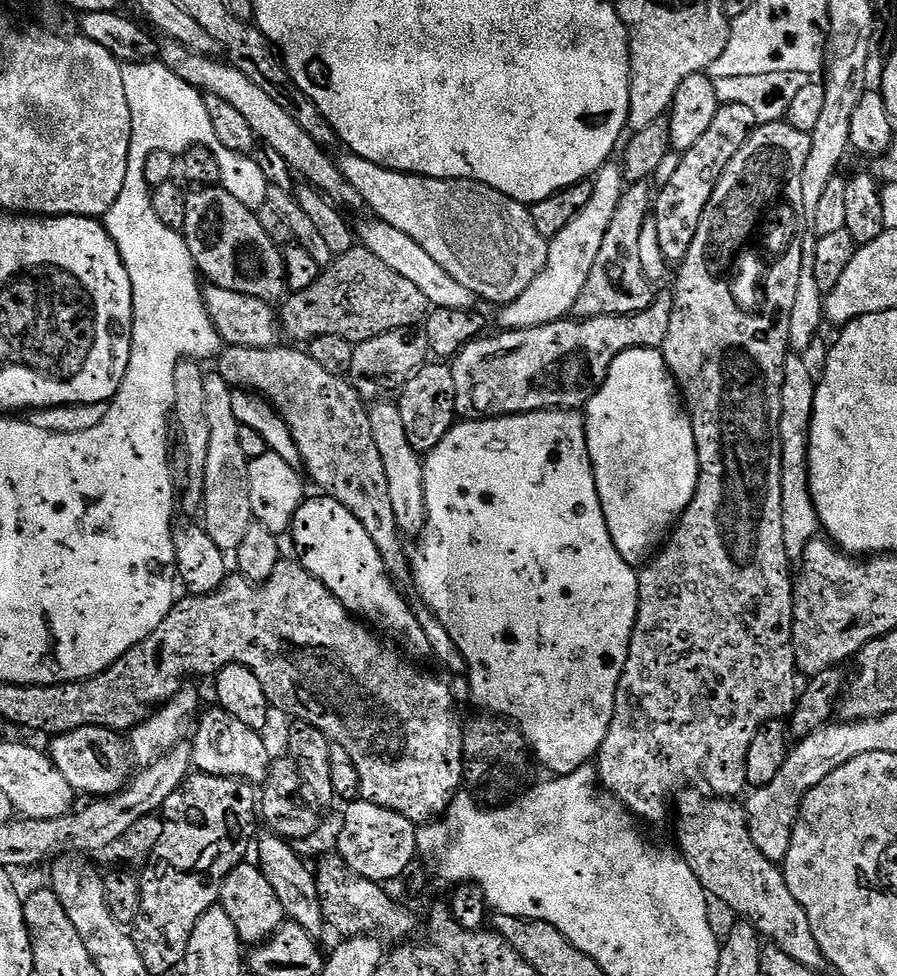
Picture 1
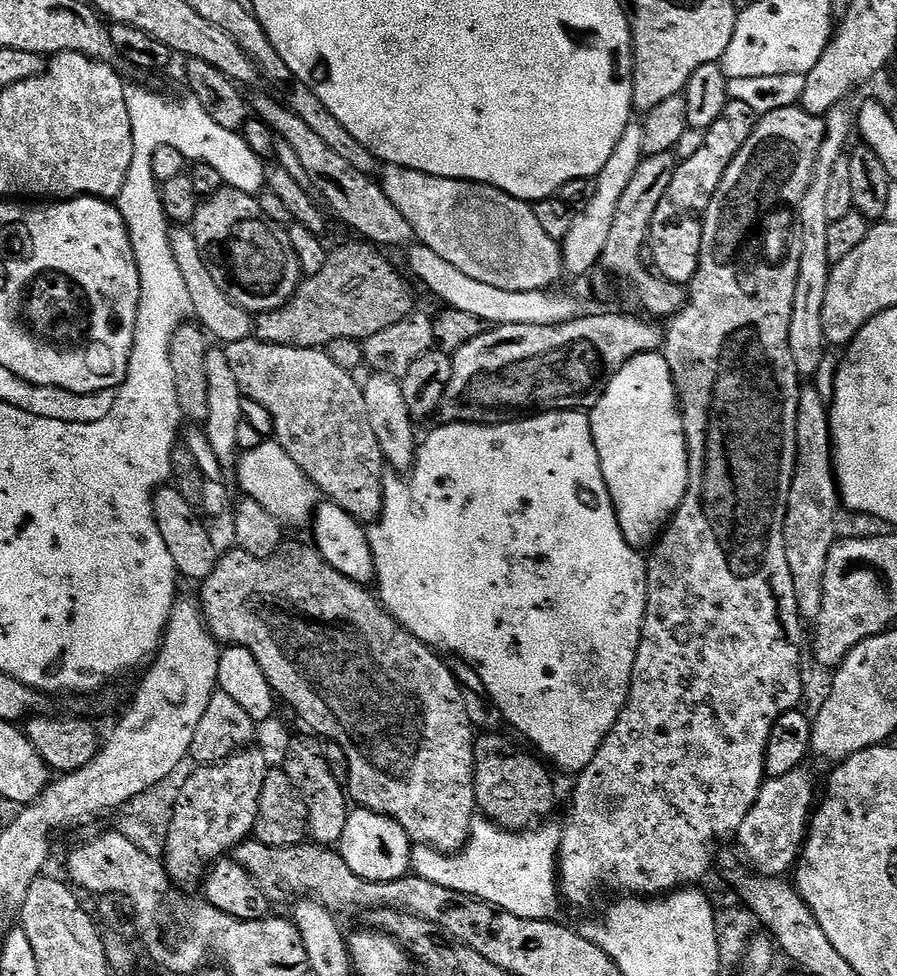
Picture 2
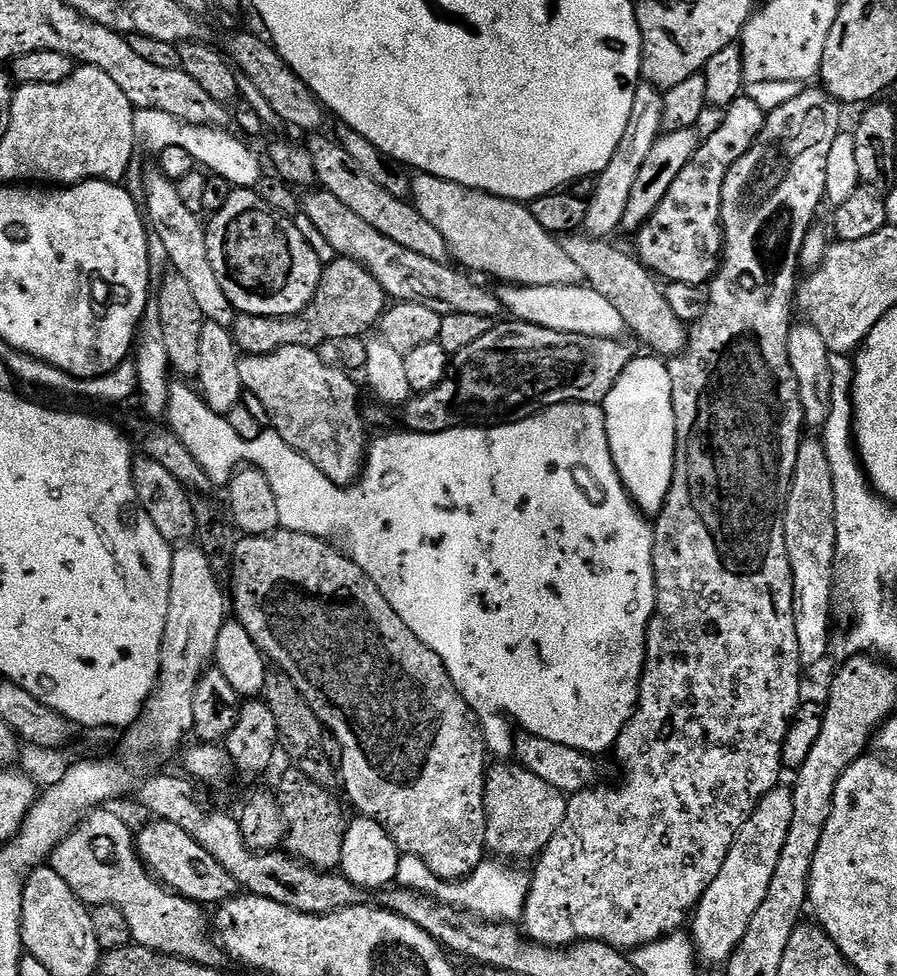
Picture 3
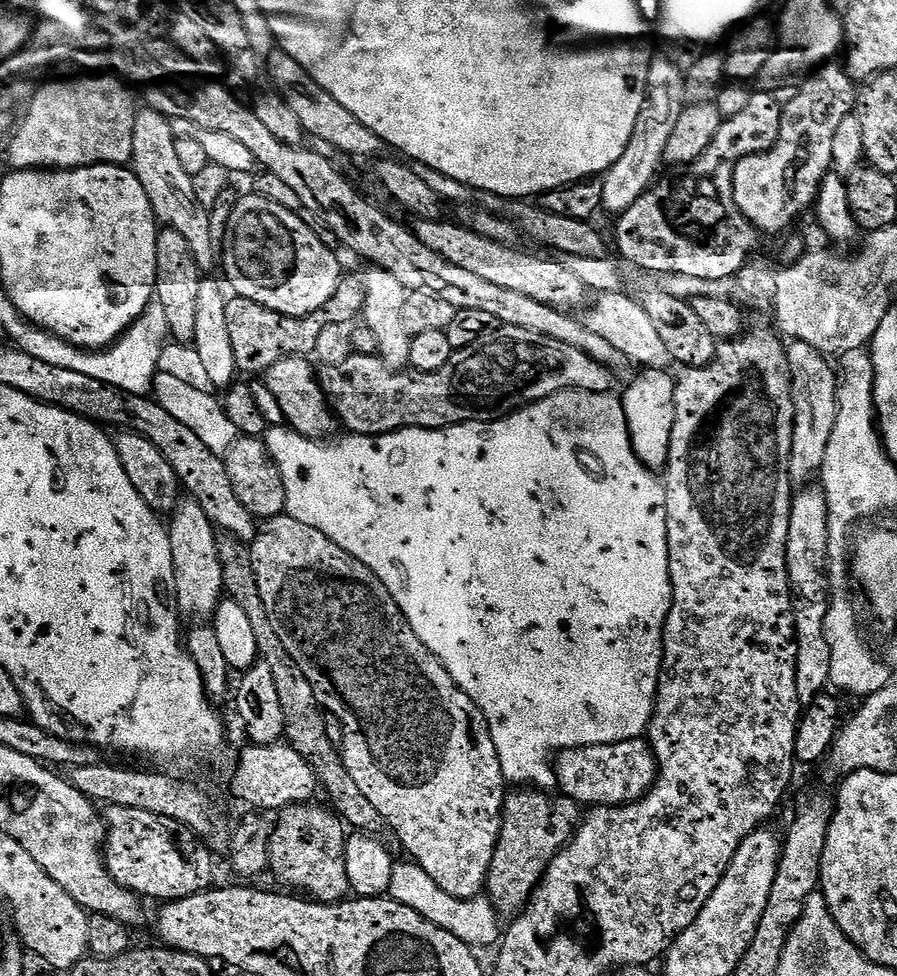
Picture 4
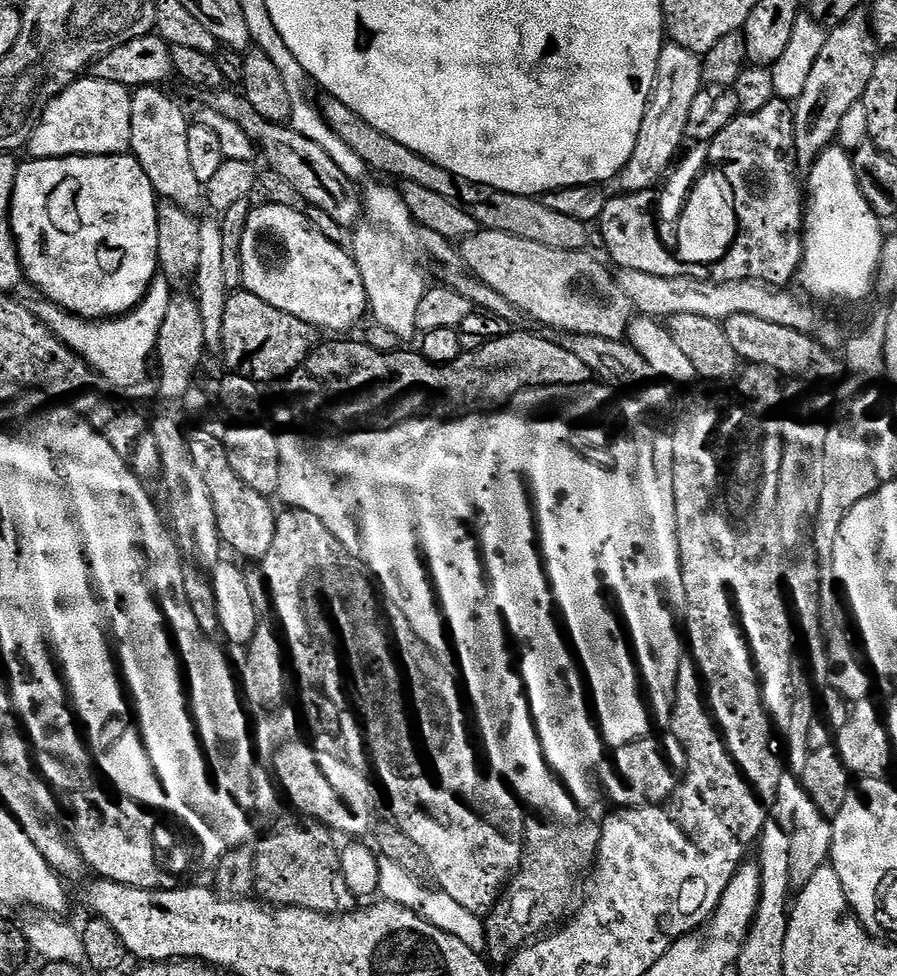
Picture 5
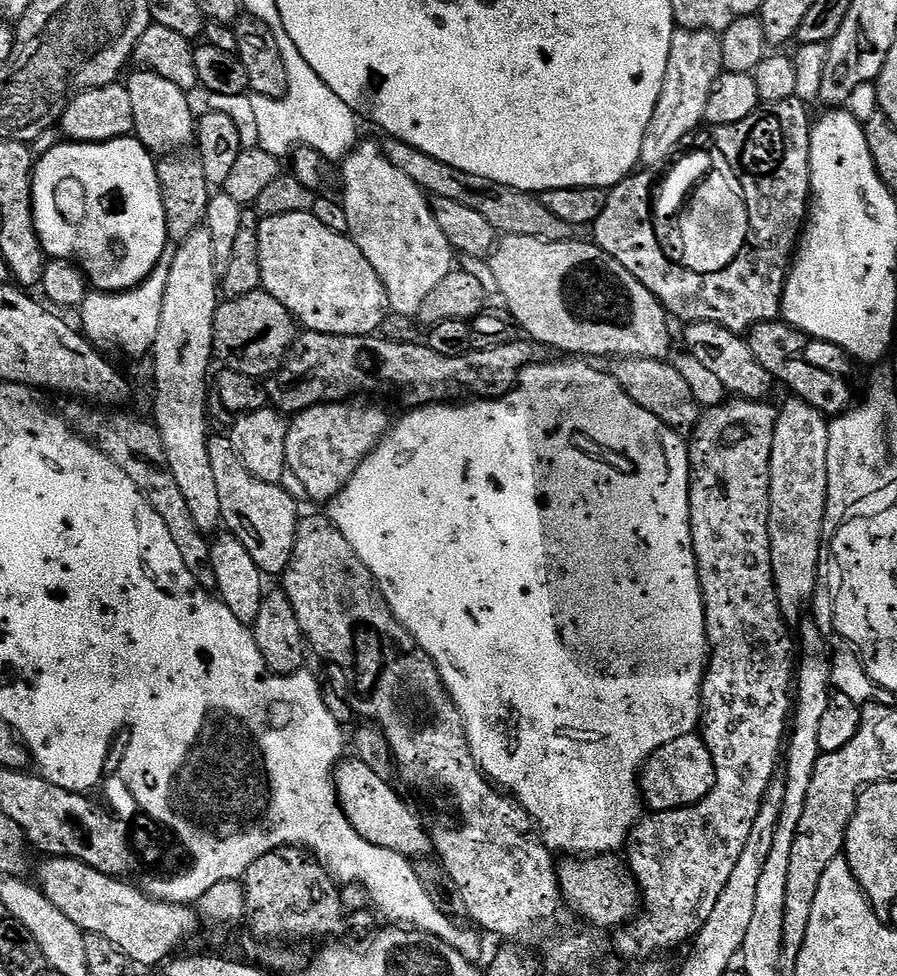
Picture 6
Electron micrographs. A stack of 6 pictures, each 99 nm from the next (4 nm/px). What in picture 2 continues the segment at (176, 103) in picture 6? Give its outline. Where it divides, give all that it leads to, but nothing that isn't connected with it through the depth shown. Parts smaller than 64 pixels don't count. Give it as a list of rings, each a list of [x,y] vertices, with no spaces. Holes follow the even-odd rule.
[[[173,227],[168,237],[170,238],[170,250],[174,250],[174,262],[178,262],[178,270],[182,273],[183,280],[186,281],[186,291],[190,293],[192,316],[198,321],[200,327],[213,341],[224,346],[249,339],[254,332],[253,313],[238,306],[226,295],[222,286],[214,282],[210,270],[204,265],[204,259],[198,250],[198,242],[194,238],[191,227]]]

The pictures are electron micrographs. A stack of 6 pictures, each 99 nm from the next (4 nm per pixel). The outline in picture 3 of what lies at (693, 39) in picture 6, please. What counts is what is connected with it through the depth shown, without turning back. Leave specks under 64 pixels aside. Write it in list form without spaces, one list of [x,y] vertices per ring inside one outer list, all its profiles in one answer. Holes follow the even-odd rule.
[[[642,82],[636,87],[634,110],[632,111],[630,122],[626,126],[626,134],[622,138],[622,142],[618,142],[618,150],[614,150],[614,158],[610,158],[606,170],[598,173],[596,190],[592,193],[592,199],[588,202],[588,213],[584,223],[587,235],[593,238],[608,238],[611,237],[612,231],[617,231],[620,228],[622,214],[626,214],[626,206],[630,202],[630,194],[642,174],[642,166],[646,166],[646,158],[650,158],[650,149],[654,147],[656,139],[662,135],[664,126],[664,95],[665,93],[651,82]]]

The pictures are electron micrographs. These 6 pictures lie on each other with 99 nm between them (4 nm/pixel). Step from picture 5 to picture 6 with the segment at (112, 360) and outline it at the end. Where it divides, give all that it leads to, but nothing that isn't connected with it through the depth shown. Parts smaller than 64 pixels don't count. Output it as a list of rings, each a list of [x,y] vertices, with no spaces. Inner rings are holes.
[[[161,262],[147,278],[131,292],[89,291],[78,307],[79,327],[93,344],[101,349],[117,348],[128,356],[147,357],[158,338],[162,318],[162,298],[166,294],[166,278],[170,278],[170,263]]]

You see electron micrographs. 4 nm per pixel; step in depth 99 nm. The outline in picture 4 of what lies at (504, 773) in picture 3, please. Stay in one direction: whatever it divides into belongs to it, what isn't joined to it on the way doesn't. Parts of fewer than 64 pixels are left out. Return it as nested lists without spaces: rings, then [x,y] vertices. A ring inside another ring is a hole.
[[[512,790],[504,798],[504,821],[500,841],[490,862],[487,895],[504,918],[515,918],[524,908],[541,880],[548,863],[568,845],[581,819],[582,808],[575,800],[560,794],[552,801],[544,790]]]

